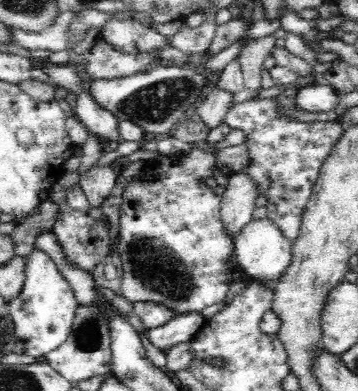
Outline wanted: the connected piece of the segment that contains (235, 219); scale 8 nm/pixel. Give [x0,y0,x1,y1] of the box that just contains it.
[220,173,258,237]

